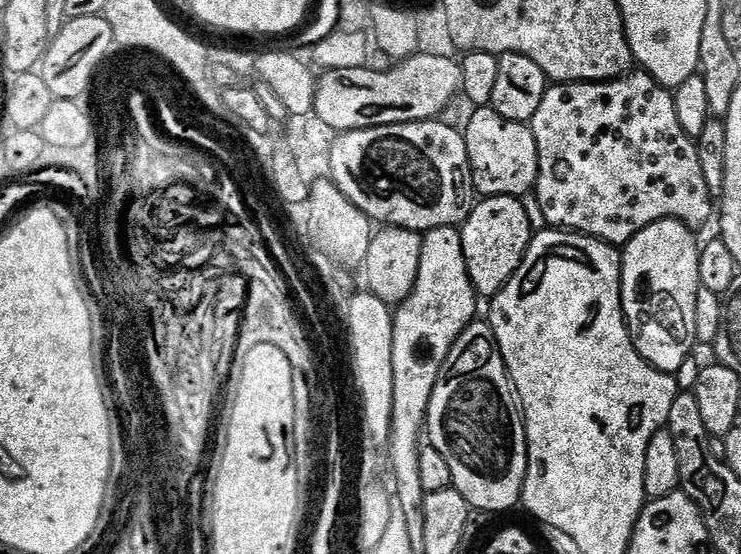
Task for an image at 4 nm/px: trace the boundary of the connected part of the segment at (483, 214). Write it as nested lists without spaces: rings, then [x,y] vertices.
[[[489,196],[481,199],[460,228],[462,250],[466,254],[466,270],[480,298],[499,294],[510,282],[514,270],[522,262],[534,235],[532,220],[524,209],[525,201],[514,196]]]

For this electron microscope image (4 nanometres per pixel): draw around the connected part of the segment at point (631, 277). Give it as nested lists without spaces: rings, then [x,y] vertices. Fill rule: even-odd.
[[[659,220],[650,226],[646,226],[628,244],[622,248],[622,267],[620,269],[620,297],[624,303],[624,321],[628,323],[628,336],[634,342],[638,354],[650,362],[660,372],[679,373],[679,368],[688,360],[692,352],[692,344],[697,343],[696,327],[694,326],[694,310],[698,306],[698,294],[700,293],[700,279],[698,278],[698,258],[700,257],[701,241],[696,241],[697,233],[684,224],[681,220]]]

